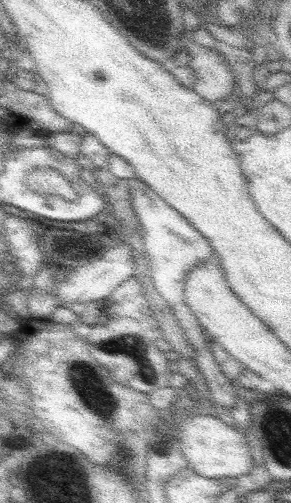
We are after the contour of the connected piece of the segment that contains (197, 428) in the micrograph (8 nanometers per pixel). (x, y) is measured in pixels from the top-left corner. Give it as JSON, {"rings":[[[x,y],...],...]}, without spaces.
{"rings":[[[198,412],[192,418],[186,418],[182,426],[178,426],[178,438],[180,438],[180,450],[188,460],[188,468],[198,472],[200,476],[222,480],[222,478],[238,478],[248,474],[254,468],[252,454],[248,448],[248,442],[240,430],[234,426],[226,426],[222,420],[210,414]]]}

